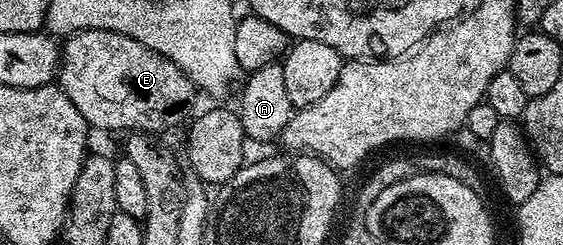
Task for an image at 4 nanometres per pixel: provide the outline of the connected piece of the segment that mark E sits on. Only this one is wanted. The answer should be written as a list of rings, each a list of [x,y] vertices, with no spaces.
[[[86,29],[70,34],[61,49],[61,60],[57,74],[57,84],[65,95],[81,111],[88,126],[95,129],[131,129],[127,131],[151,131],[147,129],[167,129],[175,121],[175,112],[191,101],[193,86],[168,57],[162,57],[157,51],[137,43],[129,35],[117,31]]]

